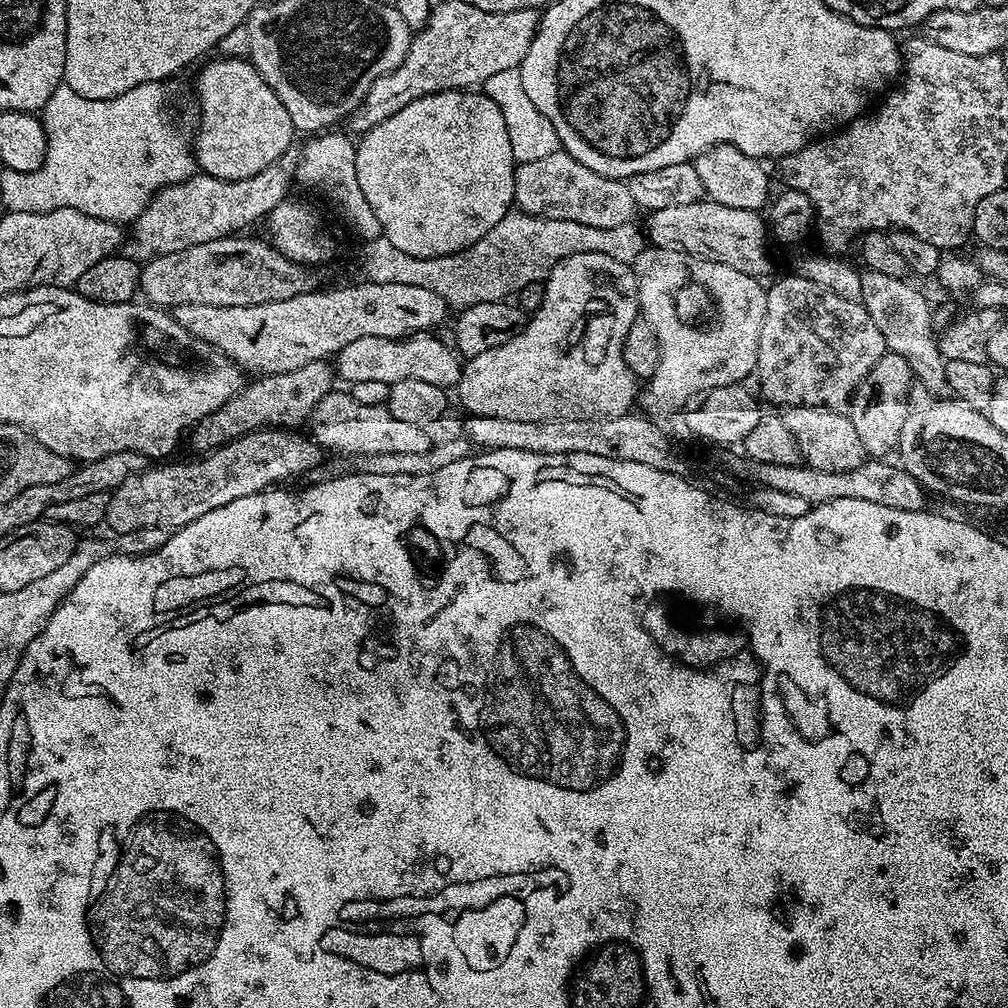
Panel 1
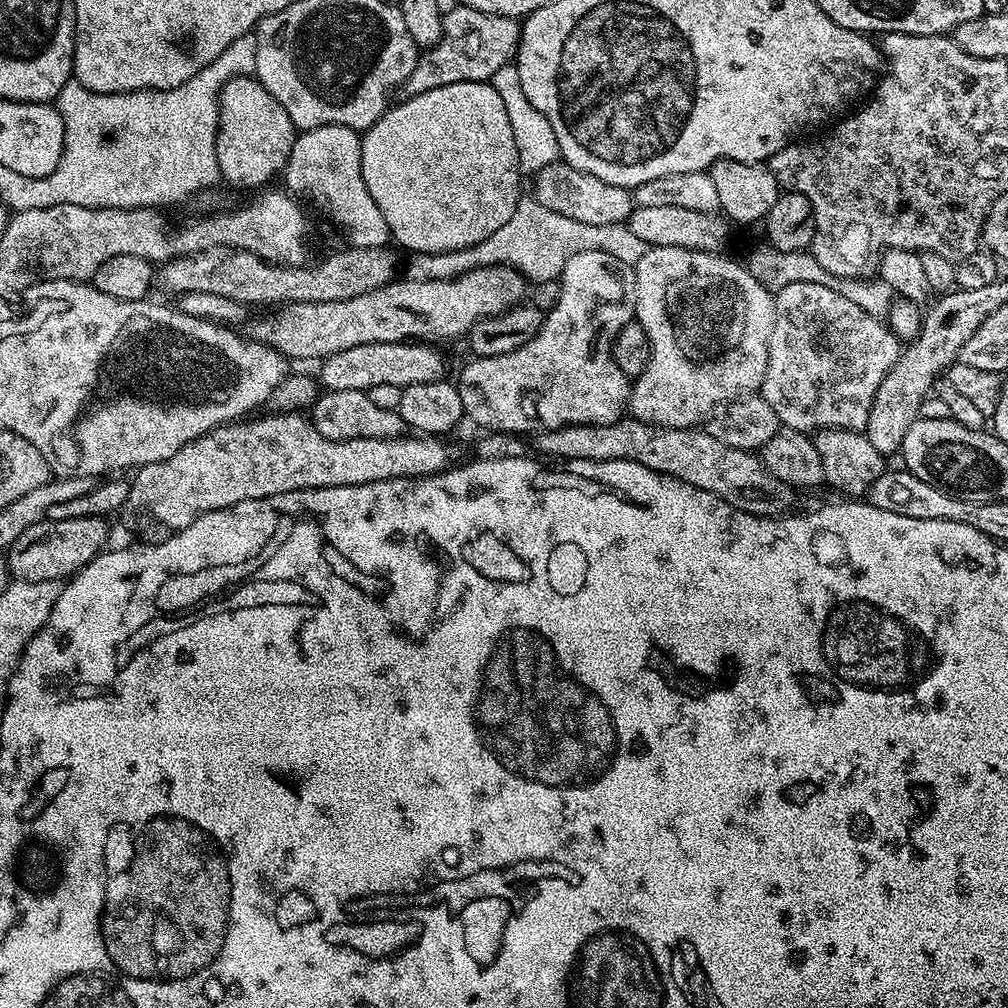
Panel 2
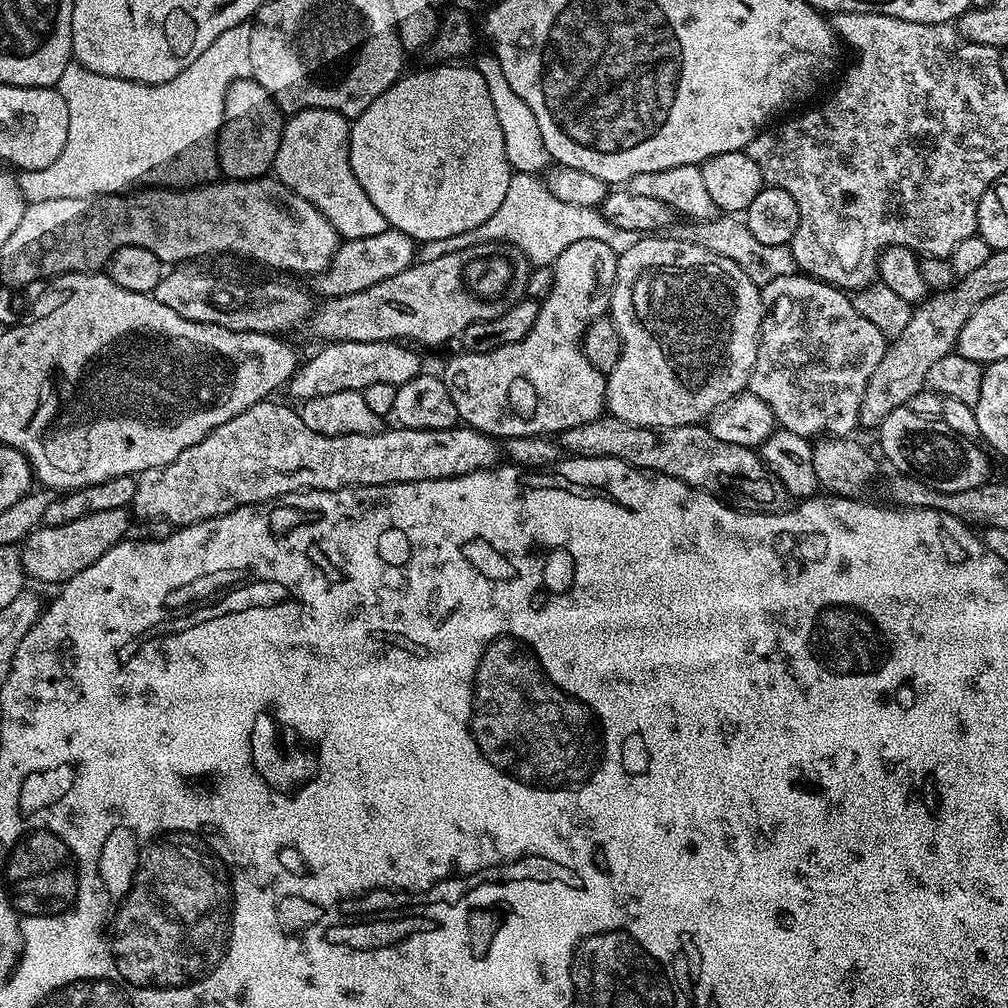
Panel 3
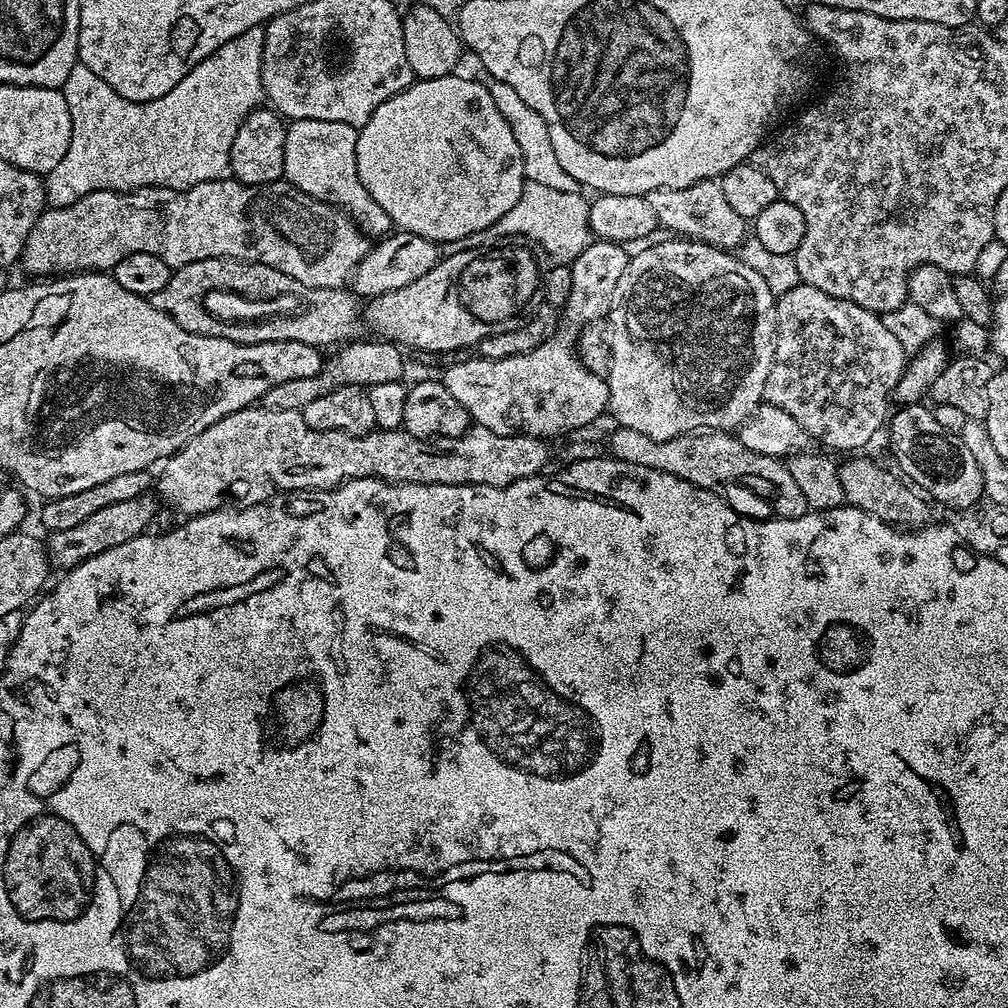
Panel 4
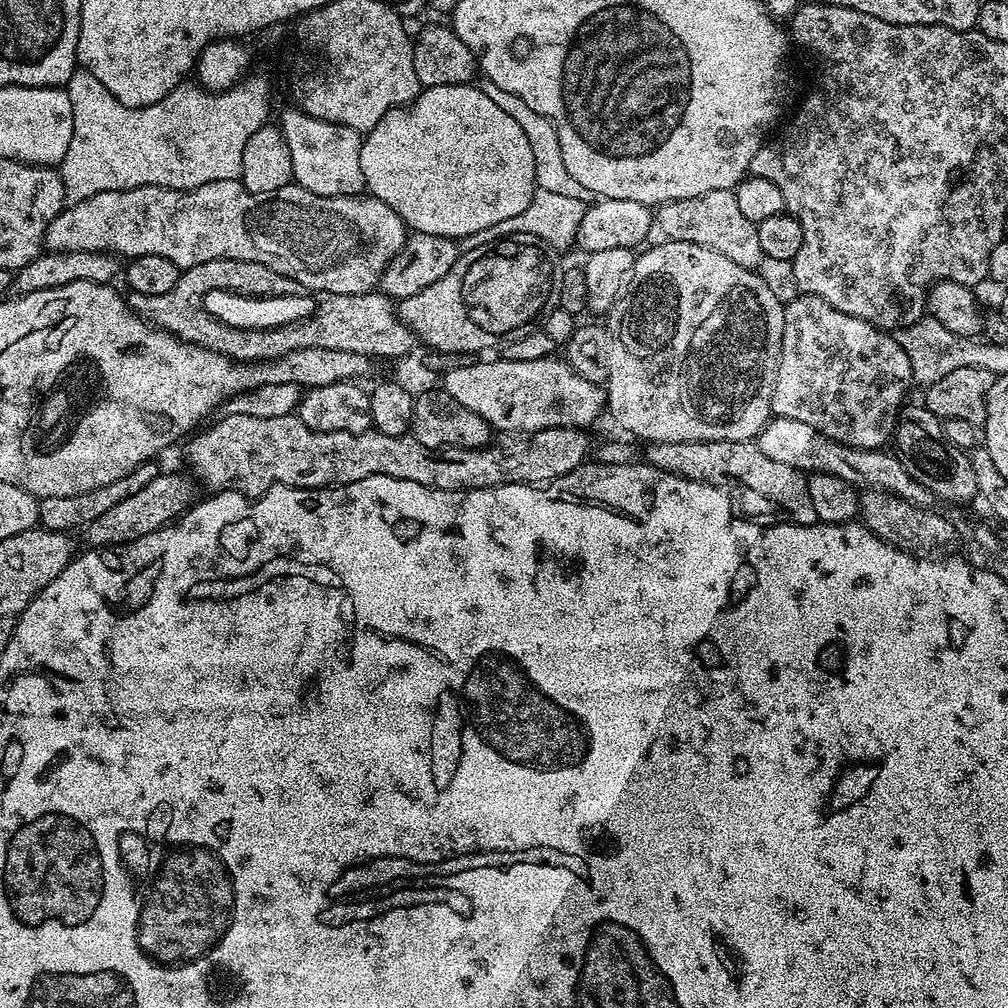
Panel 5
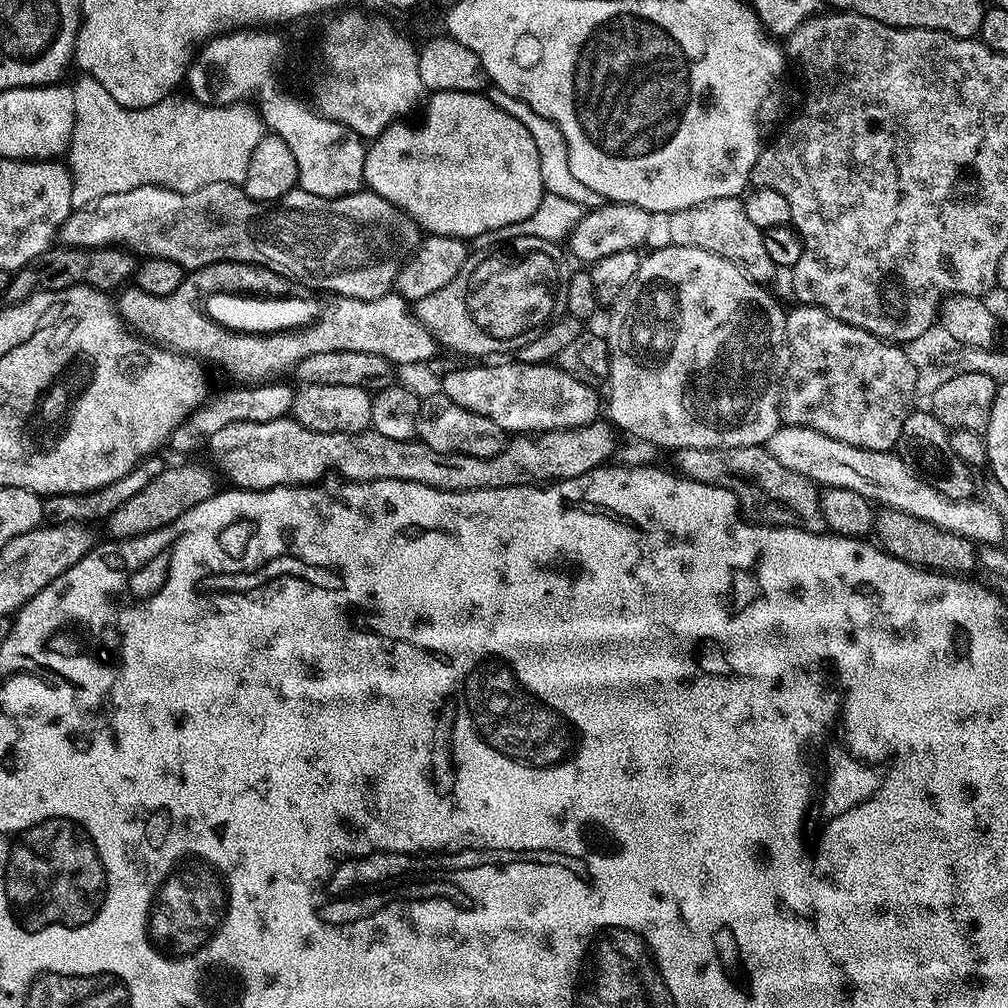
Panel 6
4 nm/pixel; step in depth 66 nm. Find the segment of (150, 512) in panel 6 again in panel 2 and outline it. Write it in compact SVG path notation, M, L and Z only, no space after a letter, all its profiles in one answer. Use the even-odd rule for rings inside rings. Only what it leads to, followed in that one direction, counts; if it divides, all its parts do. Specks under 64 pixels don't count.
M102 516L40 520L30 530L22 530L6 550L6 563L11 579L16 582L59 581L59 576L71 577L91 565L93 558L105 551L109 521Z

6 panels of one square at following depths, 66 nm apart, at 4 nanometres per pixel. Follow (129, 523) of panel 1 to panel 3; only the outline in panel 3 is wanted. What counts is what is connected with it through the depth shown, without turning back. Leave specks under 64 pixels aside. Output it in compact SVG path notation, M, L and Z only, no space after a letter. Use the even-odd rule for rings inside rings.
M272 398L261 400L260 403L250 406L250 410L238 414L238 418L230 418L230 422L222 422L222 426L218 426L210 434L206 434L206 438L202 438L202 442L198 442L194 446L182 450L182 454L178 454L178 458L174 458L174 462L139 473L136 476L136 489L134 490L134 498L130 505L131 515L133 517L141 516L142 519L148 520L147 522L163 522L168 526L196 524L200 520L209 520L215 516L233 512L247 504L263 504L266 500L276 500L280 496L285 496L291 492L302 492L309 488L321 488L327 492L333 492L336 488L350 488L362 484L412 485L419 480L445 480L451 476L465 476L471 472L486 472L495 469L498 464L496 459L501 459L502 456L501 445L493 437L487 436L485 432L479 432L477 428L467 426L457 426L446 432L442 430L426 430L425 432L421 432L418 428L396 426L393 432L381 430L371 436L367 436L366 434L350 434L349 436L318 434L314 430L310 430L310 426L306 426L306 422L302 422L300 413L295 407L287 408L286 405L275 404L274 401L275 399Z

